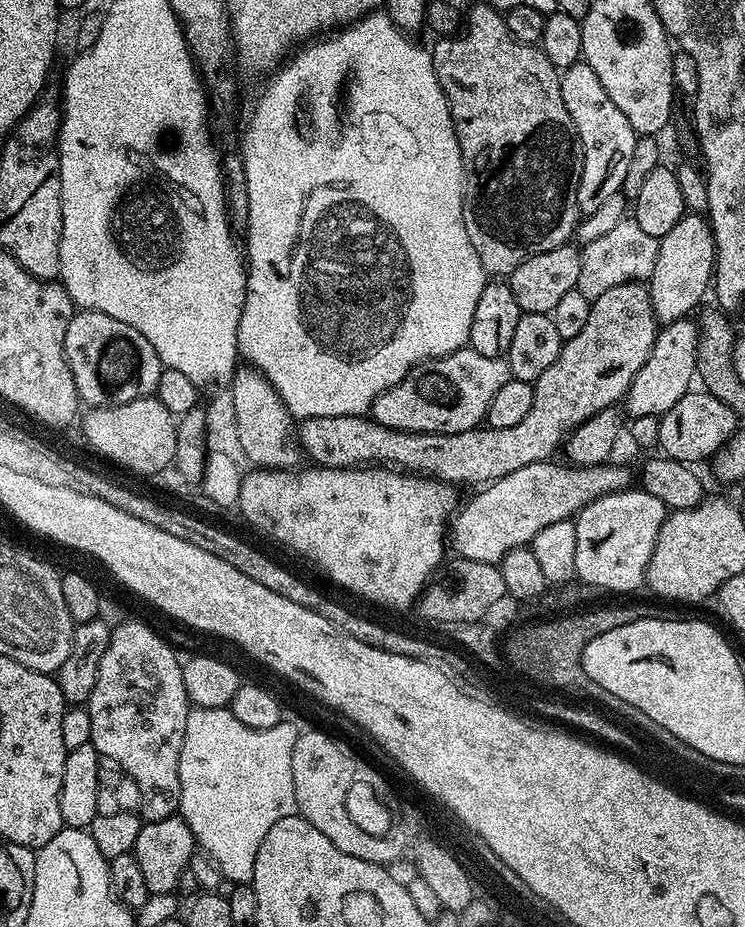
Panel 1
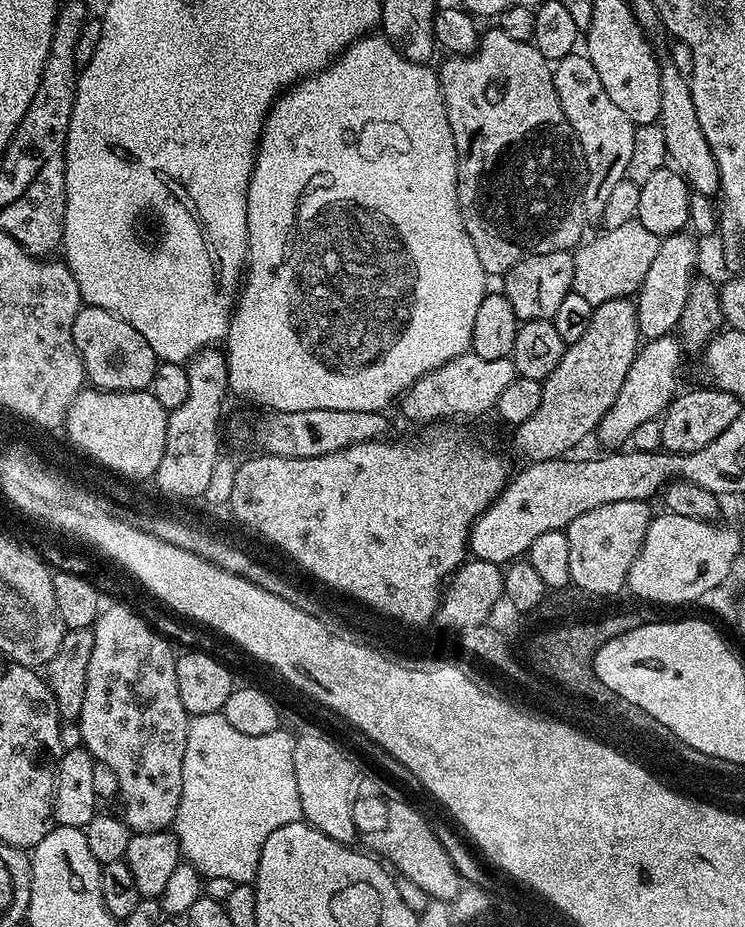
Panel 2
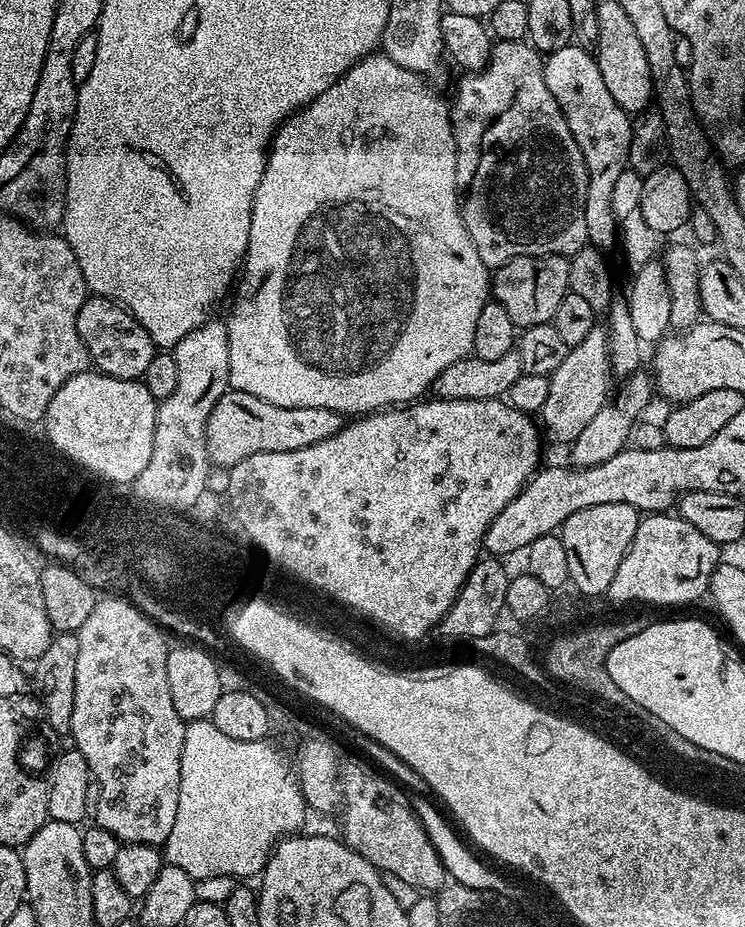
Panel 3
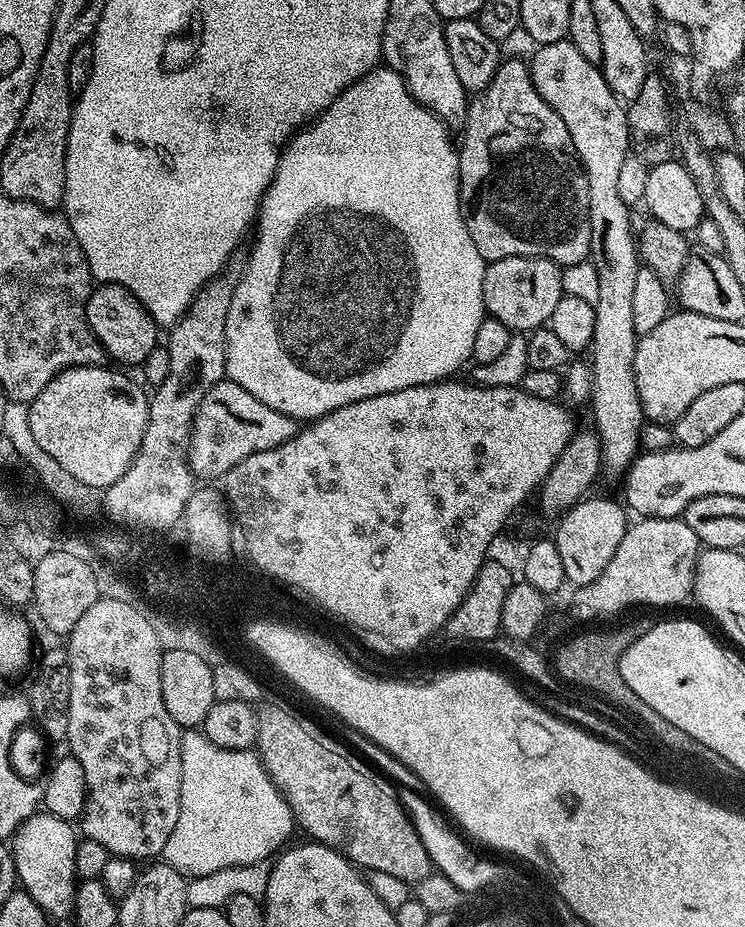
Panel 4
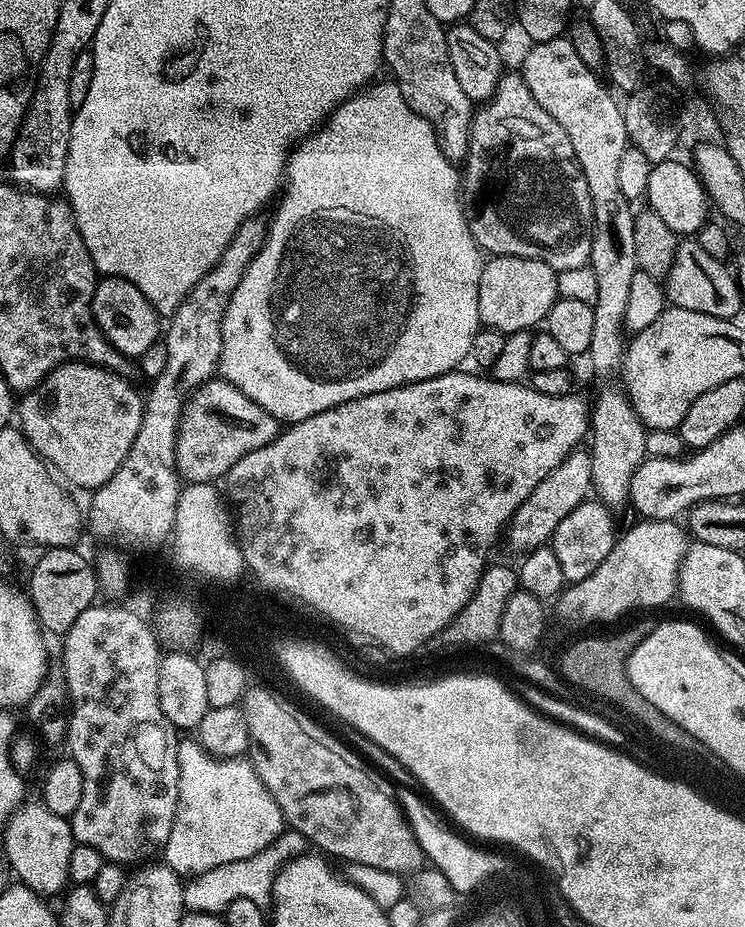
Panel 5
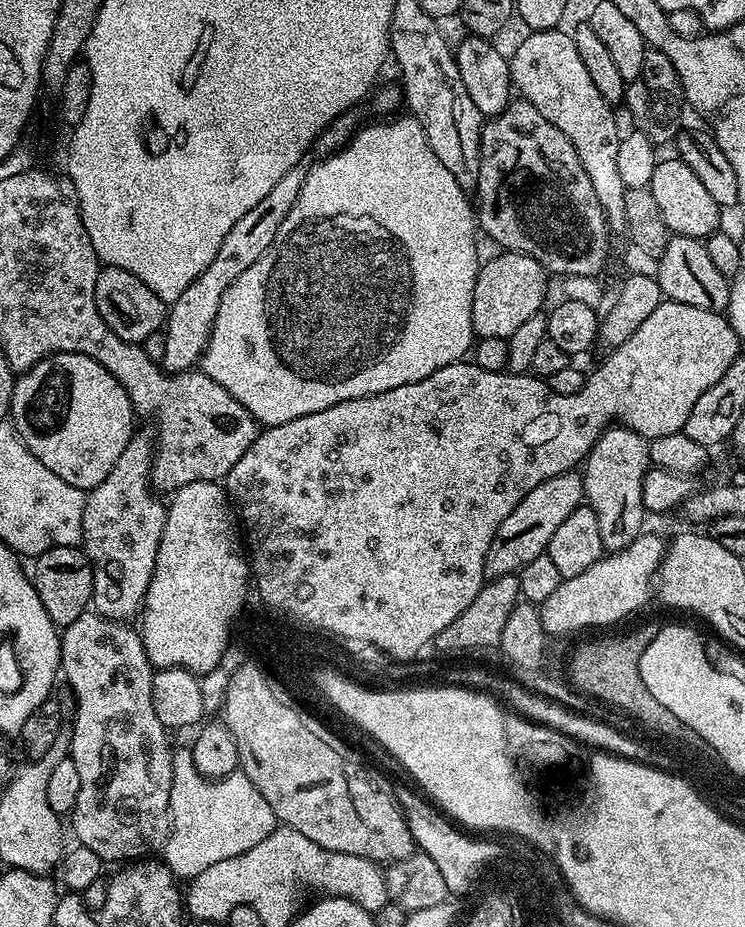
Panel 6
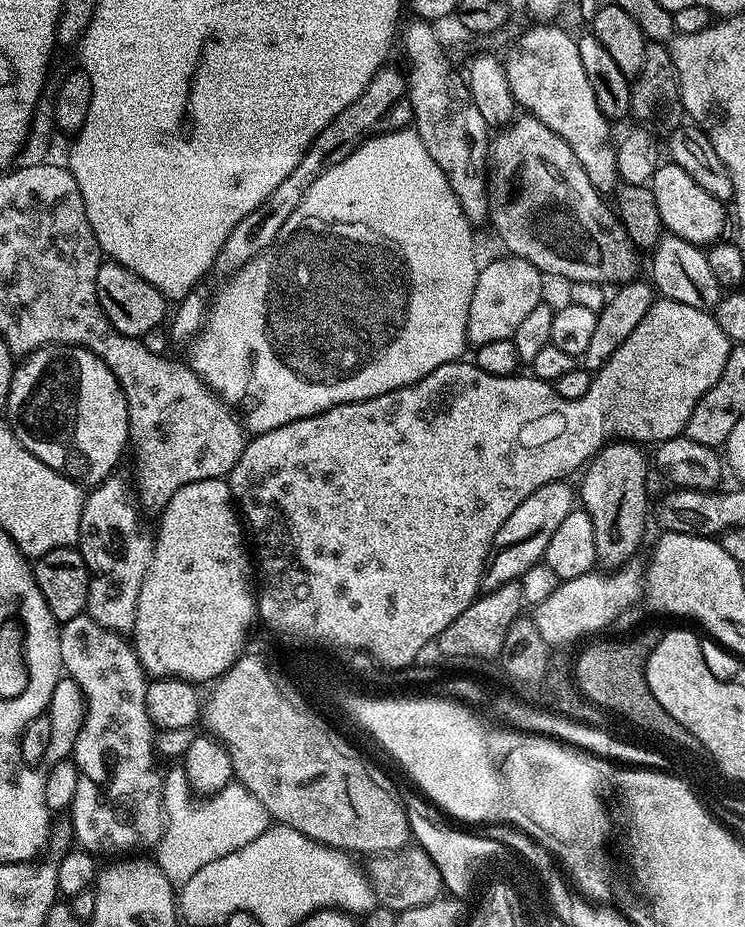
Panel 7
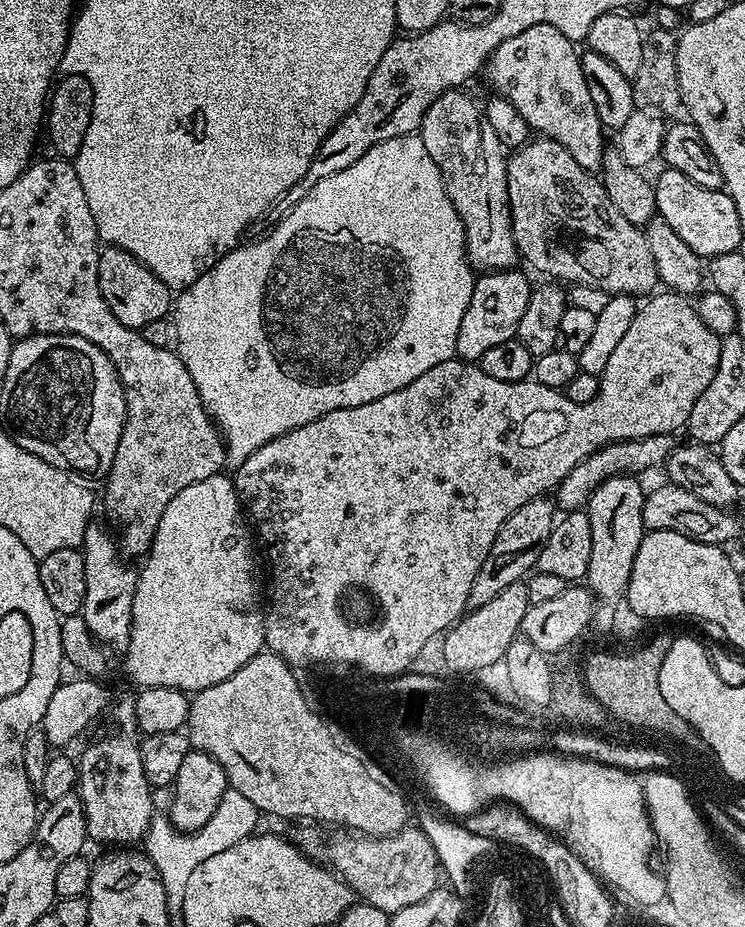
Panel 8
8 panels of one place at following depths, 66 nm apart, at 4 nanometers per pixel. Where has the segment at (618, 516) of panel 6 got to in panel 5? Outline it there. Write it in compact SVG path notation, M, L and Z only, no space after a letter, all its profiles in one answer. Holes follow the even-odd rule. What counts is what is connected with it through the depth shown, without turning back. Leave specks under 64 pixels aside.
M623 391L604 392L597 398L590 412L590 455L592 458L592 486L601 504L617 510L629 503L634 470L646 458L648 432L638 418Z

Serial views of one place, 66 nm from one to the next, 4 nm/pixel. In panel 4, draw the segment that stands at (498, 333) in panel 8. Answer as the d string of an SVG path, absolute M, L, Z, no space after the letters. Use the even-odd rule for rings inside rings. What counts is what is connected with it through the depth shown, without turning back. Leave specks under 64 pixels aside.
M511 256L491 261L485 267L482 282L485 313L516 334L545 327L550 314L554 314L554 306L565 296L561 271L561 265L541 256Z

